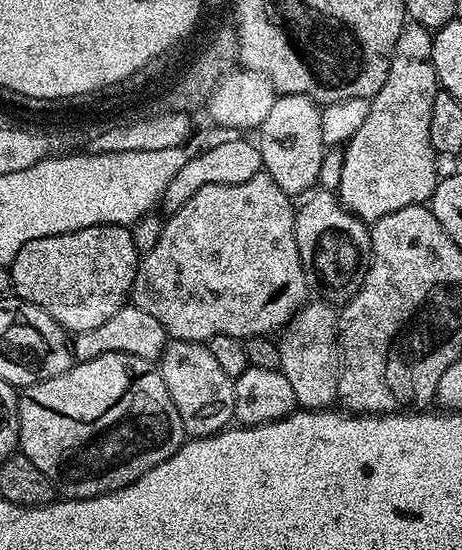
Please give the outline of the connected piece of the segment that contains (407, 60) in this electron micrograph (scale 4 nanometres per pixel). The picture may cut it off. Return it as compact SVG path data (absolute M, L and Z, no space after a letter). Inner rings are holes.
M406 23L399 34L399 42L395 42L395 54L387 70L387 82L383 82L381 89L368 101L369 113L363 126L355 131L343 148L342 181L335 192L341 203L360 220L372 222L387 214L395 214L395 210L403 210L403 206L432 201L439 179L439 157L431 146L431 105L435 102L437 91L439 85L433 65L433 32L415 23Z

